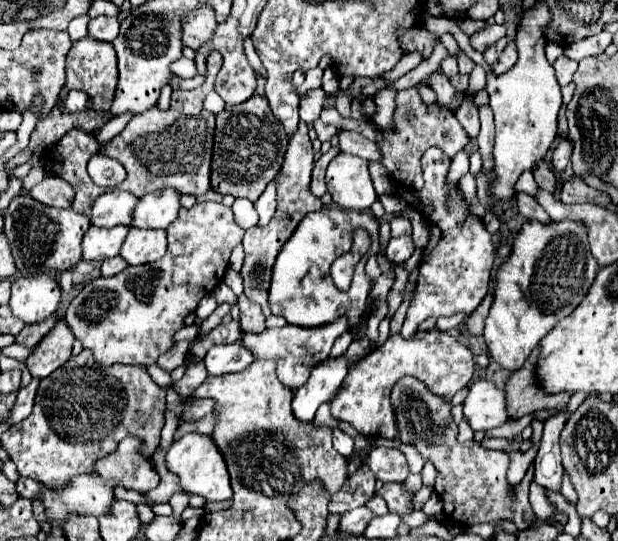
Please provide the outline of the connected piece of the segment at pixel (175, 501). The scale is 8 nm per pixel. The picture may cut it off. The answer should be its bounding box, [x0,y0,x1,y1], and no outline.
[170,491,190,517]

